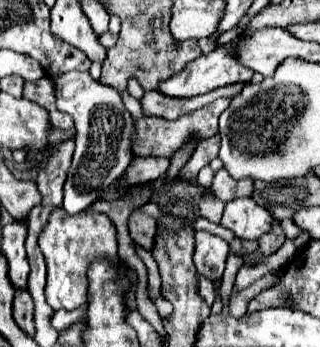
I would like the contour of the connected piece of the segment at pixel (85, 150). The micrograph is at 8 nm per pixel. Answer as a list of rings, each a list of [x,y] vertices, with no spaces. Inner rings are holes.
[[[65,72],[61,76],[51,76],[55,84],[57,108],[71,114],[77,136],[75,136],[75,154],[69,168],[69,176],[65,182],[65,198],[63,208],[69,214],[77,214],[91,206],[99,196],[121,178],[125,168],[129,166],[129,138],[133,136],[133,118],[125,110],[121,96],[117,90],[109,86],[101,86],[95,82],[89,72]]]

